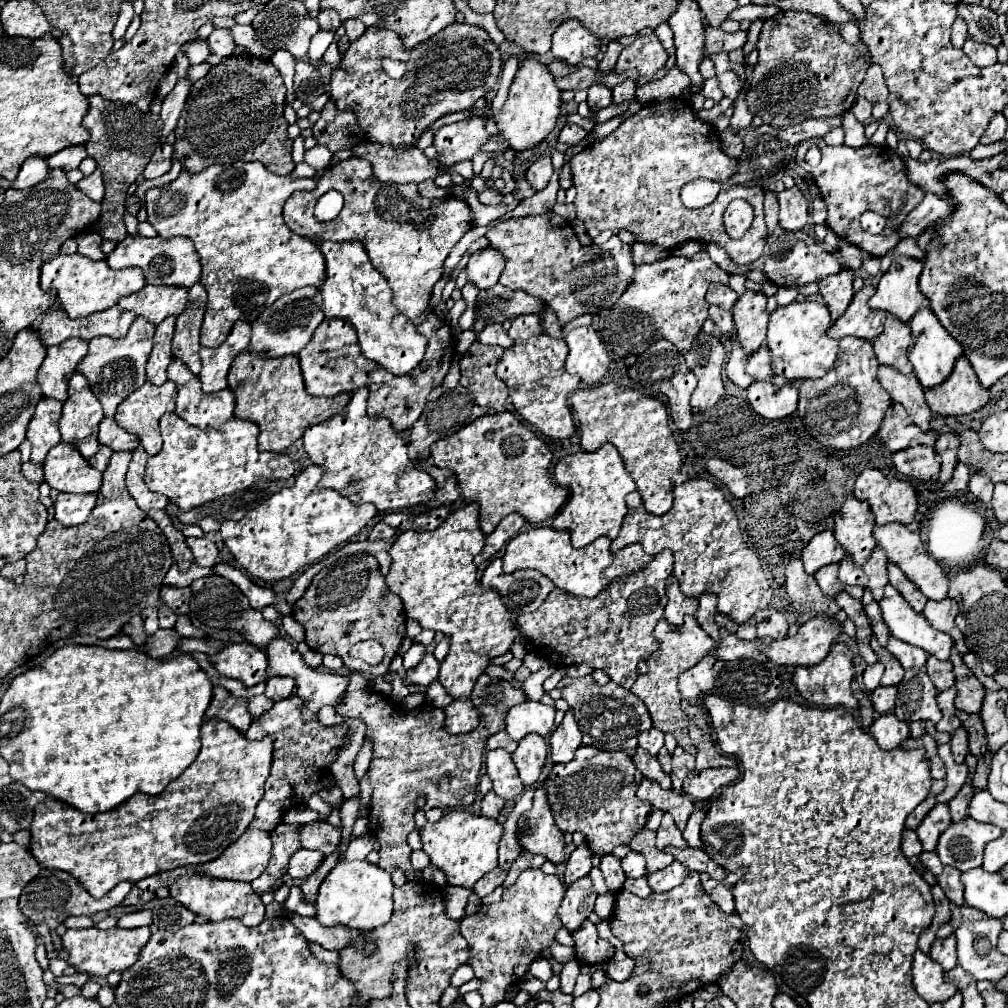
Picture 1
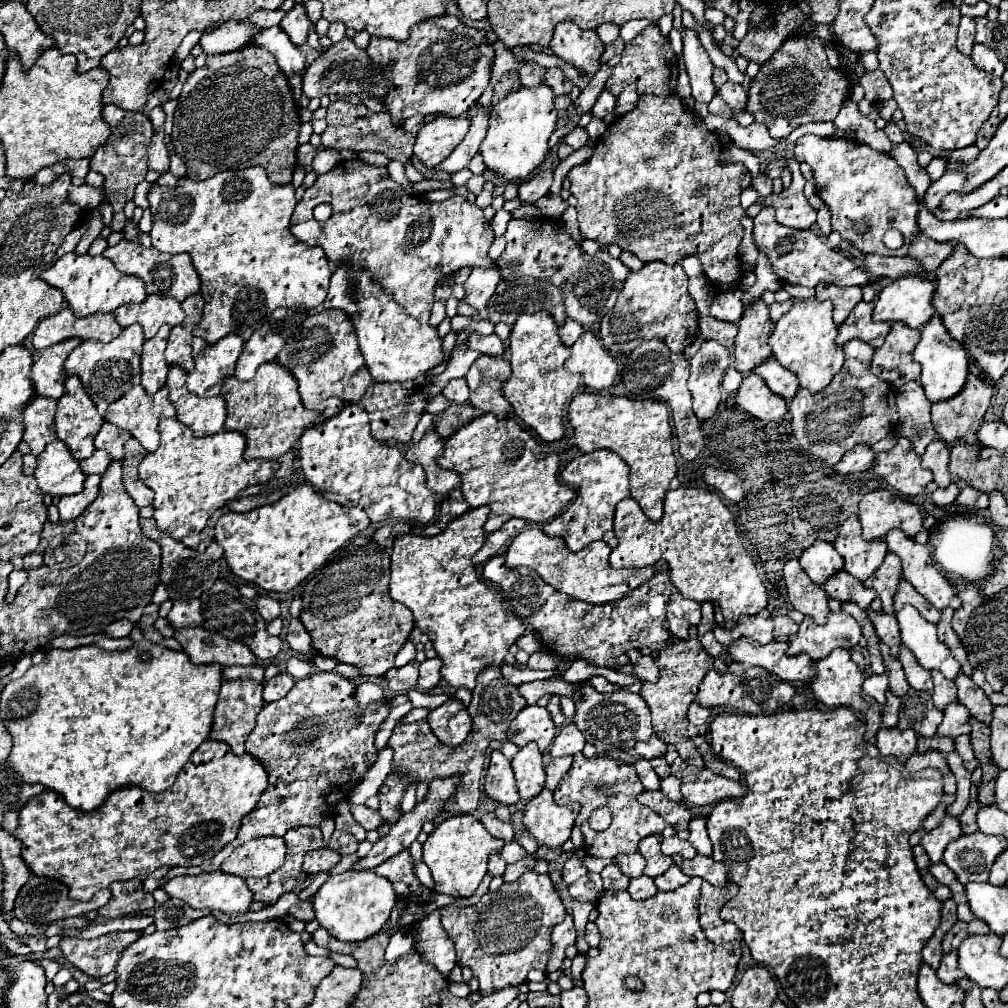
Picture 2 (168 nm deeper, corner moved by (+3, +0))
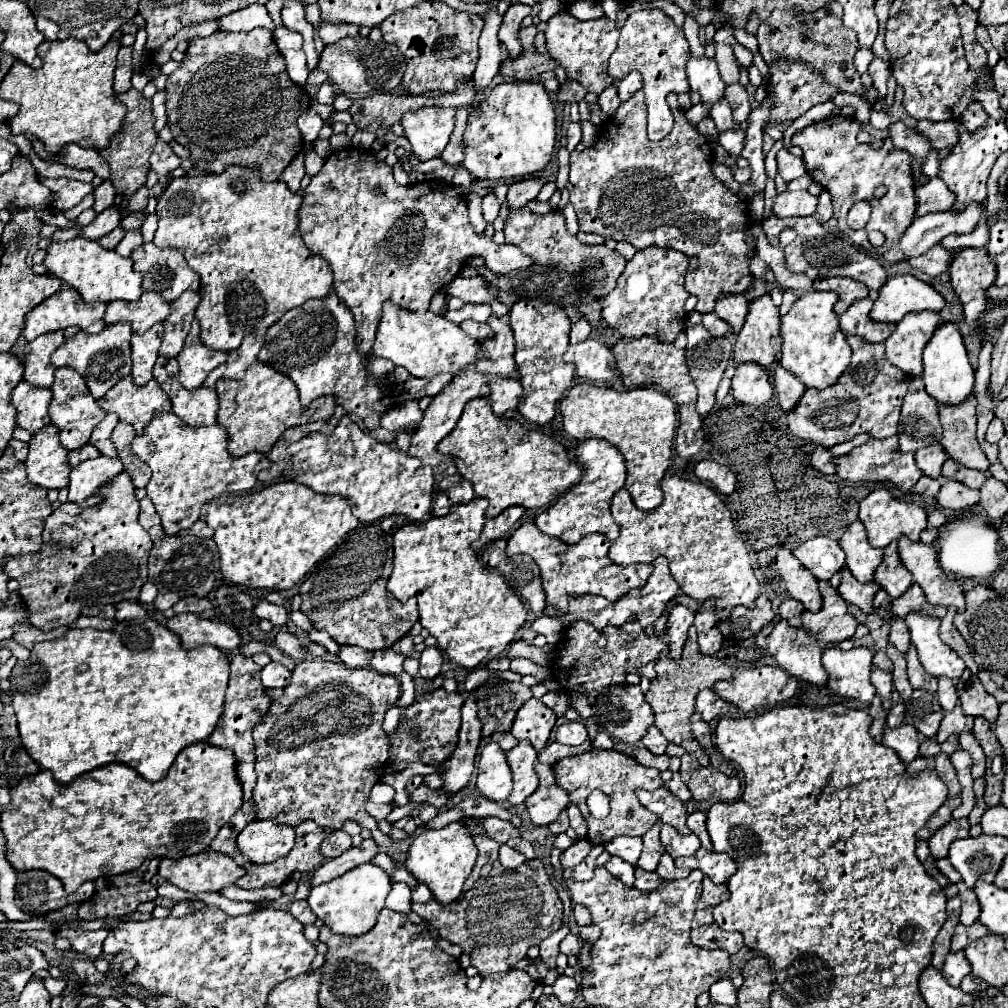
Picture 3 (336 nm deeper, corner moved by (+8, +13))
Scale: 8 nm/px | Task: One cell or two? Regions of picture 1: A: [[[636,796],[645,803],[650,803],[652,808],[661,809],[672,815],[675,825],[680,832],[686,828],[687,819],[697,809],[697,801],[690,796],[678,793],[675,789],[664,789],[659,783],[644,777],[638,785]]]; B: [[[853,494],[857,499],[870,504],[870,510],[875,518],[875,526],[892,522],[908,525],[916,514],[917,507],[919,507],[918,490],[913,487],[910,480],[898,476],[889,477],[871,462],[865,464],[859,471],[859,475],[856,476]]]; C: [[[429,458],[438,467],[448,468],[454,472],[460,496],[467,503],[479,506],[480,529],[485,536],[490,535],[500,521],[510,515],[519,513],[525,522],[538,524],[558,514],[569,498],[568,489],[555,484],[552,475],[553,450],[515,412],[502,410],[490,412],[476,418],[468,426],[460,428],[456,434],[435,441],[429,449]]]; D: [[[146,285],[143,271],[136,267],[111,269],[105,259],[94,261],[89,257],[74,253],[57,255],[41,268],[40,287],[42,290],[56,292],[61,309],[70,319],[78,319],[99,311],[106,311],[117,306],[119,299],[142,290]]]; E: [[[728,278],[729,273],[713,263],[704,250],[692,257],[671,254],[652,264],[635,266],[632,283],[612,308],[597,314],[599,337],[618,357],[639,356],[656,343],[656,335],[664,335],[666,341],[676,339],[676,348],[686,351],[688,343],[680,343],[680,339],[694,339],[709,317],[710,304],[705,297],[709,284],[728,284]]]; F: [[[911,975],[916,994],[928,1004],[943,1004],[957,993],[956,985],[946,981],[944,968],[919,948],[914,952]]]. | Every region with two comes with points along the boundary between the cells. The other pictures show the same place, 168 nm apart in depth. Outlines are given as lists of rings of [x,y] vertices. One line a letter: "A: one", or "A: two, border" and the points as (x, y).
A: one
B: one
C: one
D: one
E: one
F: one

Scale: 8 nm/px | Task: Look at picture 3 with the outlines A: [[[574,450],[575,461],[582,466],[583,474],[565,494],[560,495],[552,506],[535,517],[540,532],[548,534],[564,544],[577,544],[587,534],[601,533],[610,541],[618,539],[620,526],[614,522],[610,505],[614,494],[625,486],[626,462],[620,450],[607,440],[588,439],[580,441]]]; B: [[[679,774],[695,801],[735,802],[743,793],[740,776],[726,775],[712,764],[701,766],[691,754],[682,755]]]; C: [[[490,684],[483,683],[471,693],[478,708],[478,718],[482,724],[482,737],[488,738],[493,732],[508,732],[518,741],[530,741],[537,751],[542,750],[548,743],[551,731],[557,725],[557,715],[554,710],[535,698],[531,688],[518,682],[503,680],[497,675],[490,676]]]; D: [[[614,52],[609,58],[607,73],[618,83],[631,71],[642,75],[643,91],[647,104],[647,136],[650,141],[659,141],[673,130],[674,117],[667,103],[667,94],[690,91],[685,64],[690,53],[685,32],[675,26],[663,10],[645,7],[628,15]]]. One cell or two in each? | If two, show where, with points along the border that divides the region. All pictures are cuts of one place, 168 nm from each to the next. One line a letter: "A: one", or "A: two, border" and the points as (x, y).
A: one
B: one
C: two, border (533, 697), (530, 697), (517, 710), (509, 727), (510, 730)
D: one

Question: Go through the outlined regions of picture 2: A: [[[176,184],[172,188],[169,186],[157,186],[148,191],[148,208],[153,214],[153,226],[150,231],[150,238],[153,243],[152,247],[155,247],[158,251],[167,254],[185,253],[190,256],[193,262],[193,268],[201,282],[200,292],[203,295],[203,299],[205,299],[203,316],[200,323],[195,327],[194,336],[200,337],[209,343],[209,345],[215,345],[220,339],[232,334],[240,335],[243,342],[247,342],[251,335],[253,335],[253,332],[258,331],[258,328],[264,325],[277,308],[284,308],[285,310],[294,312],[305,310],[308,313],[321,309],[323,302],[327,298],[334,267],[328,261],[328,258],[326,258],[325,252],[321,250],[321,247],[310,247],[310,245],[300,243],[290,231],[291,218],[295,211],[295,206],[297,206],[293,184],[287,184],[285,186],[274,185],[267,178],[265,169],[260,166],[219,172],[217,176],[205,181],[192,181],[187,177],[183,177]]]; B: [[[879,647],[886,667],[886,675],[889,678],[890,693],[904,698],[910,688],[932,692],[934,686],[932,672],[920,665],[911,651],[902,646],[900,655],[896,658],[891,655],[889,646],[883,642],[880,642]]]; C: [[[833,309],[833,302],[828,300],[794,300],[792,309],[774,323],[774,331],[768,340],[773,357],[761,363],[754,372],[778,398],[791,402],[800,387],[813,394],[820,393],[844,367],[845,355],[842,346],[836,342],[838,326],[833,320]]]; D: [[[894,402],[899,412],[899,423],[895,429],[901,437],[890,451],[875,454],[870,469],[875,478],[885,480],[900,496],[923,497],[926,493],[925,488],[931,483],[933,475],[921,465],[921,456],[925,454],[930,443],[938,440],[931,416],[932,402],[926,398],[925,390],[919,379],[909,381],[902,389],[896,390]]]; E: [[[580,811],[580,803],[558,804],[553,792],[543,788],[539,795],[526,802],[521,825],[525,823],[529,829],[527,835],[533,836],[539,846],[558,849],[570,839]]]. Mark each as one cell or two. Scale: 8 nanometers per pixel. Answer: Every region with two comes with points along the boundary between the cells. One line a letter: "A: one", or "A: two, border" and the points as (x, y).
A: one
B: two, border (898, 658), (904, 673), (910, 687)
C: two, border (773, 356), (796, 377), (800, 386)
D: two, border (901, 437), (904, 436), (920, 456)
E: one

